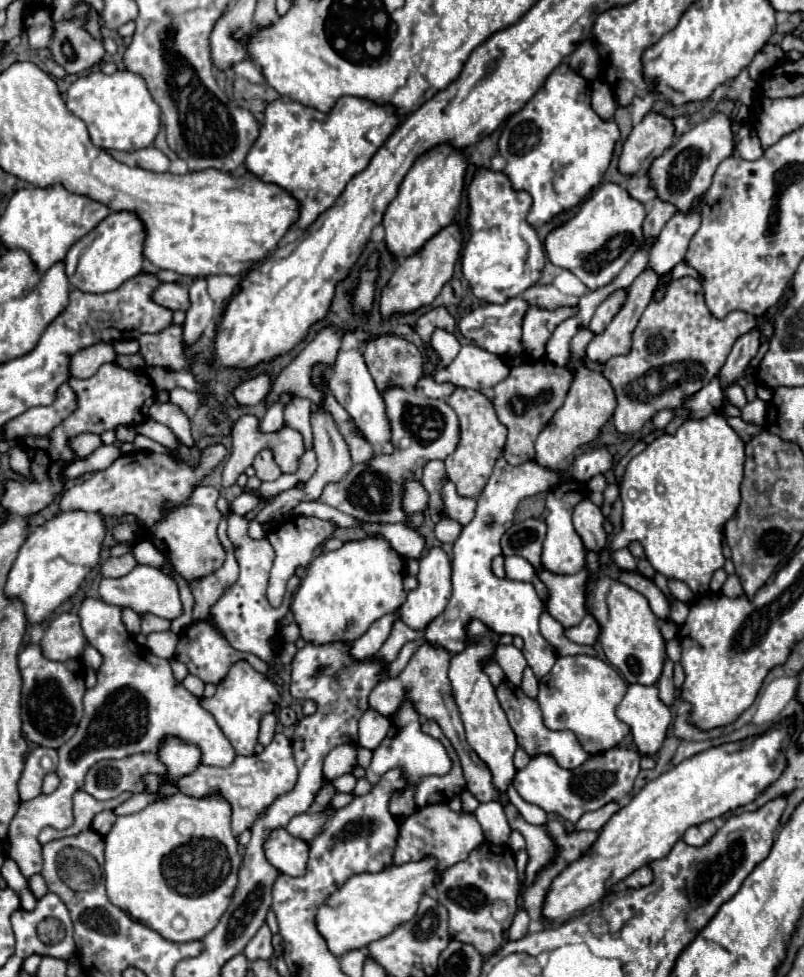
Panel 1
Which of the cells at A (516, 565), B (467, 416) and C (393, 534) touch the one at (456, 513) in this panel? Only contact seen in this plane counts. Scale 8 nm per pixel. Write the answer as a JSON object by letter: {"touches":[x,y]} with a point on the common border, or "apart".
{"A":"apart","B":{"touches":[458,492]},"C":"apart"}

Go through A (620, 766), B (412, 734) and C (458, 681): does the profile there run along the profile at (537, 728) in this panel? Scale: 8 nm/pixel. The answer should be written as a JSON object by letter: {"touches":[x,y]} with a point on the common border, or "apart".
{"A":{"touches":[557,763]},"B":"apart","C":{"touches":[506,717]}}

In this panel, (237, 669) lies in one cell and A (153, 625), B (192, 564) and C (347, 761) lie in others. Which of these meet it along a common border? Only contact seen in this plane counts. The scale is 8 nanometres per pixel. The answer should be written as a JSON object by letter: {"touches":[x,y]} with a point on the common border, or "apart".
{"A":"apart","B":"apart","C":"apart"}

